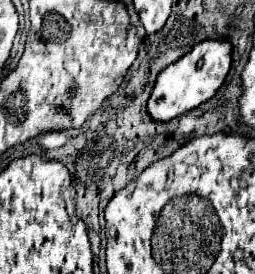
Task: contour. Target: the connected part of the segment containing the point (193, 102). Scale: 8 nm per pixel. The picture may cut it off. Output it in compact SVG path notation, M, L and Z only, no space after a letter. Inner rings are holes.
M207 40L197 44L189 54L169 64L155 80L153 92L147 100L147 112L157 122L169 122L183 112L197 108L207 102L223 84L227 72L231 68L231 44L225 40Z

